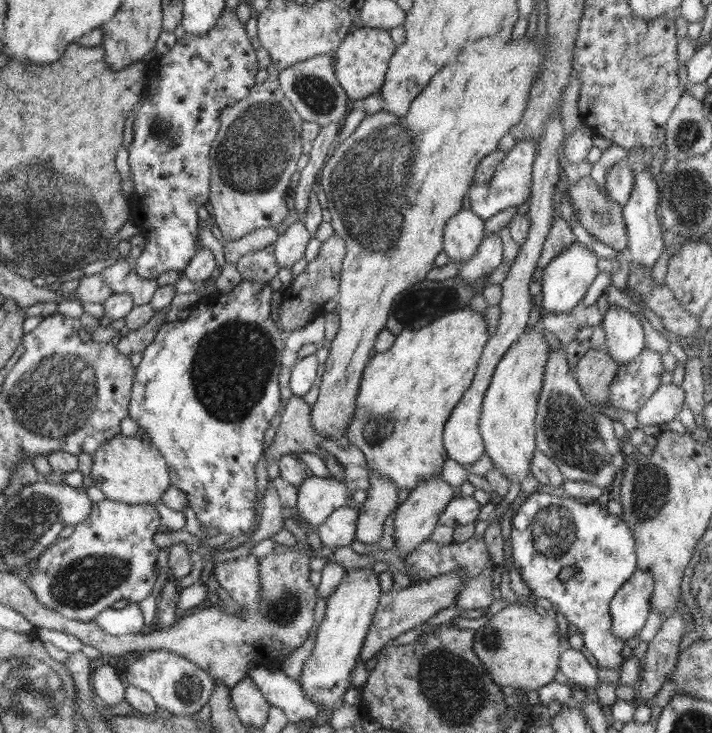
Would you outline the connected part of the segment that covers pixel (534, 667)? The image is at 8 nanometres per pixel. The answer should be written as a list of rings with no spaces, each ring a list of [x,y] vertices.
[[[510,604],[487,619],[486,625],[475,632],[473,651],[484,668],[500,688],[510,686],[516,690],[539,690],[554,681],[559,671],[559,627],[536,606],[533,608]]]

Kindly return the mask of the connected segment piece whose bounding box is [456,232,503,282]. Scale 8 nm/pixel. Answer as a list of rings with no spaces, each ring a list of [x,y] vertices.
[[[499,232],[491,233],[480,243],[476,254],[463,262],[457,277],[463,282],[473,282],[477,278],[500,270],[502,264],[502,239]]]

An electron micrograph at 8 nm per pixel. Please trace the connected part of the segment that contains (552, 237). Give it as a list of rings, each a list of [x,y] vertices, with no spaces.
[[[560,210],[554,213],[554,220],[542,245],[537,262],[538,268],[544,268],[559,252],[562,252],[570,243],[576,241],[572,229],[562,218]]]

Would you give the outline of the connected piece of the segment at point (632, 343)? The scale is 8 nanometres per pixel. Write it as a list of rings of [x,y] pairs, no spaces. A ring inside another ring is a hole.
[[[610,305],[601,323],[606,334],[603,348],[618,364],[618,368],[638,358],[647,346],[640,319],[628,309]]]

